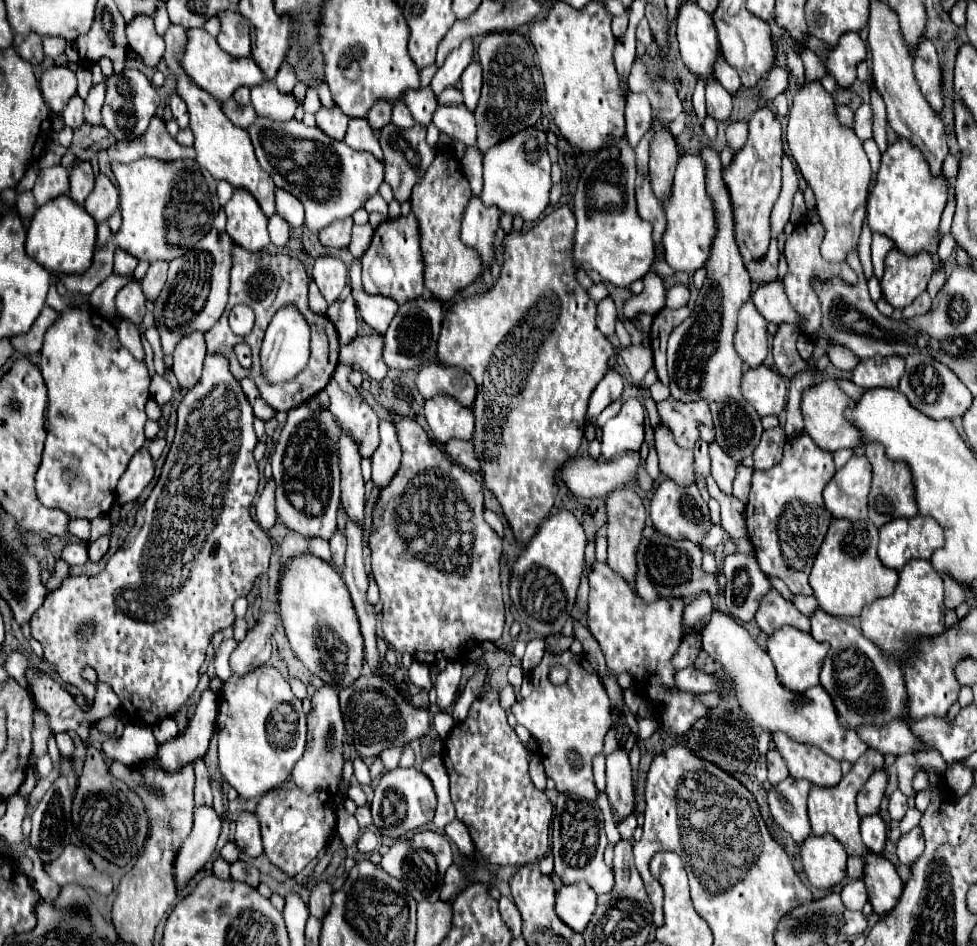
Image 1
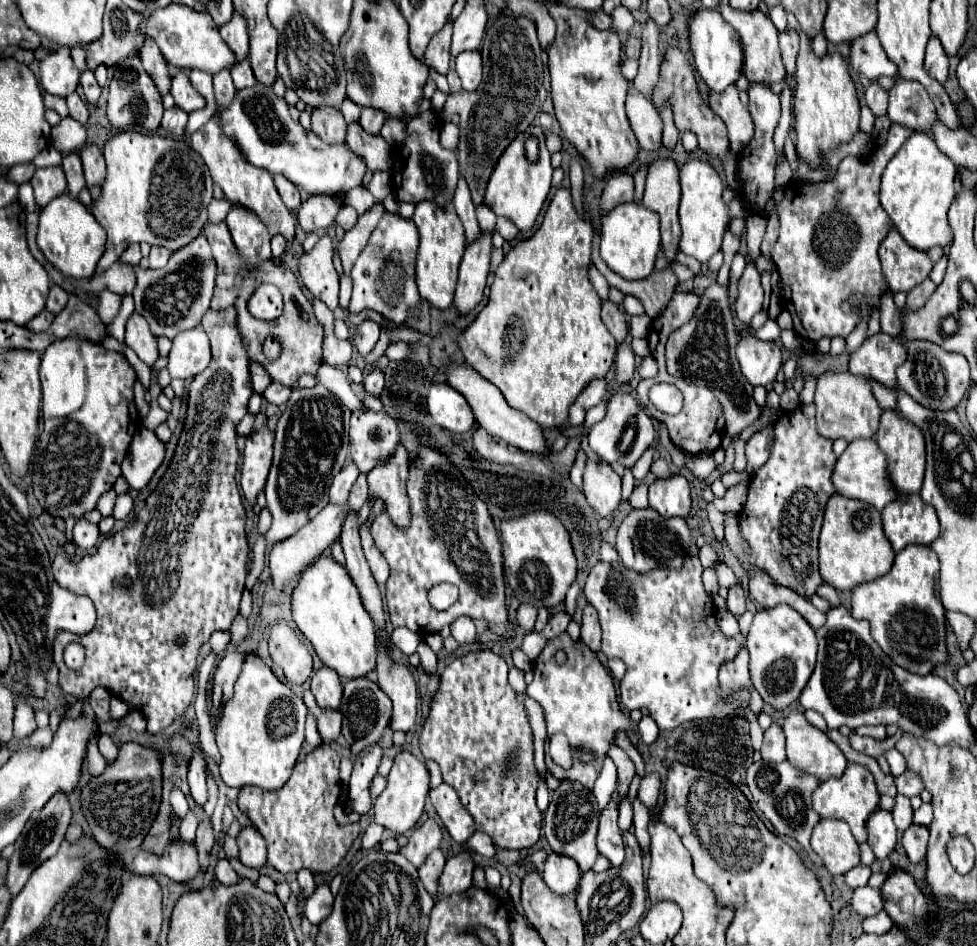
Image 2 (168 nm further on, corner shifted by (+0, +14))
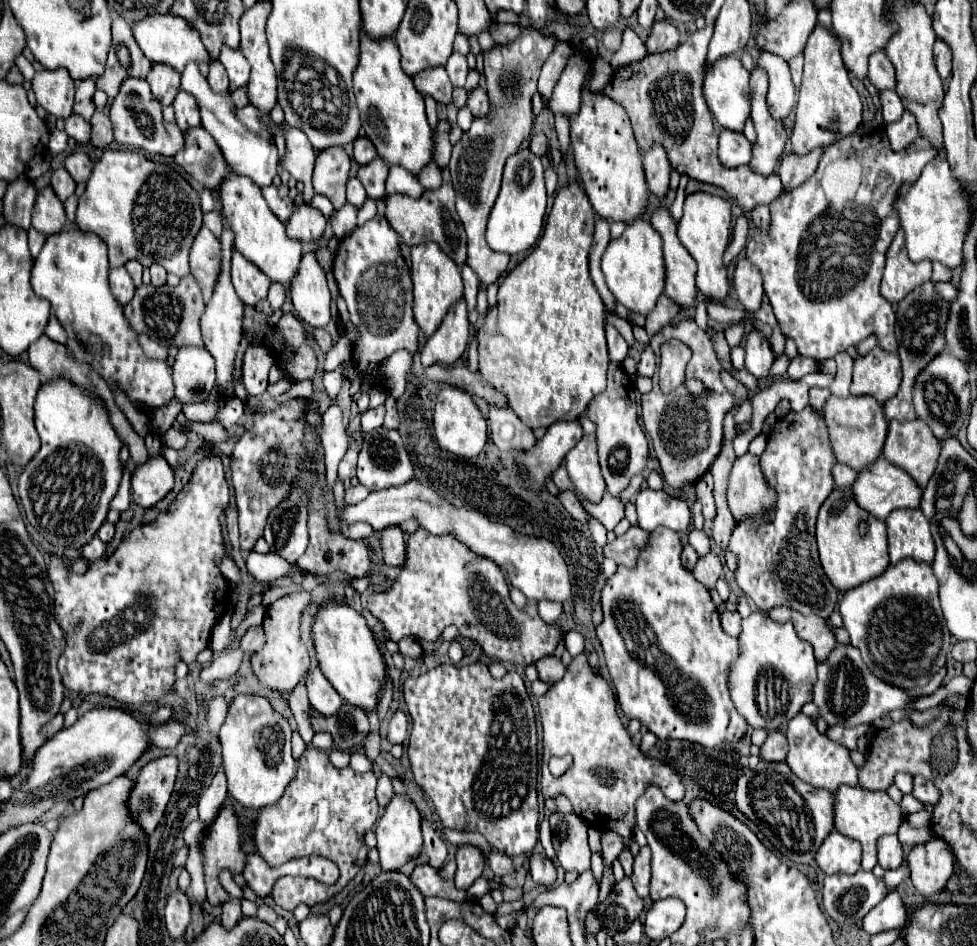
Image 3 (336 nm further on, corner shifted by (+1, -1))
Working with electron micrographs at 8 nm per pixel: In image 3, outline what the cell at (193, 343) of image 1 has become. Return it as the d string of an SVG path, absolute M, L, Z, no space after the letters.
M182 346L174 362L176 398L182 404L206 402L214 390L214 358L206 348Z

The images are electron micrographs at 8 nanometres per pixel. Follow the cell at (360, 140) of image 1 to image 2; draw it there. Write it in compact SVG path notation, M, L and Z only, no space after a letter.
M359 121L347 125L347 145L365 157L365 163L371 171L385 171L391 167L391 145L381 137L367 133Z

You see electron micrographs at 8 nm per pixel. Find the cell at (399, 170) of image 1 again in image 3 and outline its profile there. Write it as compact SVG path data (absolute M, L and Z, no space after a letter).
M448 170L442 172L442 186L438 190L430 190L424 192L422 198L414 200L410 196L404 194L395 194L386 197L386 220L390 222L390 226L400 234L402 242L406 246L418 246L422 242L436 242L444 254L448 254L452 260L456 260L458 266L466 264L466 232L462 226L462 220L456 212L454 206L454 188L450 182L450 174Z

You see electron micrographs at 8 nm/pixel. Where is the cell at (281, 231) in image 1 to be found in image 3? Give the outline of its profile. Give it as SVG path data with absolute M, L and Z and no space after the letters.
M272 284L272 286L270 286L268 302L270 302L270 310L272 310L272 312L276 312L276 310L282 308L282 304L284 304L284 292L278 290L278 284Z

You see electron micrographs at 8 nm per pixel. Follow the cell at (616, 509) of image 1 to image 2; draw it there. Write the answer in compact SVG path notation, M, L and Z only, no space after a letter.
M587 461L583 475L583 493L589 505L605 519L611 519L623 505L621 501L621 477L607 465Z

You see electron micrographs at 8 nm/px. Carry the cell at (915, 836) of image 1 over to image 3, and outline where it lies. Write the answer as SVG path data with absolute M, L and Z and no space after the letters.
M934 838L914 846L908 854L908 864L912 870L912 884L922 896L946 890L952 876L952 854L946 850L944 840Z

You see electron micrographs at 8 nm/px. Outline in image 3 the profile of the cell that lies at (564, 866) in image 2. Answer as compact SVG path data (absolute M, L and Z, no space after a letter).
M532 852L530 854L530 876L534 882L542 884L542 886L550 886L556 878L556 868L554 862L548 856L542 856L540 852Z

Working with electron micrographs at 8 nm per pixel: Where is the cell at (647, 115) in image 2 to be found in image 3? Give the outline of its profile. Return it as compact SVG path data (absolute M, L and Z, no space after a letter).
M652 146L648 154L644 154L644 174L650 192L656 198L664 198L670 186L670 162L662 146Z

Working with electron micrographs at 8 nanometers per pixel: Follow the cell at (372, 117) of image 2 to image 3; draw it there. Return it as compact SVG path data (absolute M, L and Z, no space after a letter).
M358 138L356 142L354 142L354 162L358 164L358 166L364 166L364 164L368 164L370 160L374 160L376 158L376 150L374 150L374 146L370 144L370 140L368 138Z

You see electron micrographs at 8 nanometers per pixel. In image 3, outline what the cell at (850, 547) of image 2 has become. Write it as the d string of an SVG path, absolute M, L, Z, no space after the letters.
M836 486L832 494L824 500L816 522L816 542L822 568L840 592L846 592L874 576L880 576L880 572L884 572L890 564L886 544L886 522L862 510L854 500L854 492L850 492L850 486Z

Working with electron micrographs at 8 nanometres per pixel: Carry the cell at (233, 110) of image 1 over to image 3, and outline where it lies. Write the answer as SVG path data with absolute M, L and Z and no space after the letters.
M214 60L210 64L210 72L208 72L208 84L214 92L228 92L228 80L226 80L226 70L222 68L220 60Z

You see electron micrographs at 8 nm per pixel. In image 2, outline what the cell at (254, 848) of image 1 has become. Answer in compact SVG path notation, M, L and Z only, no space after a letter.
M241 827L237 835L239 845L239 859L249 867L263 867L265 865L265 841L255 827Z

